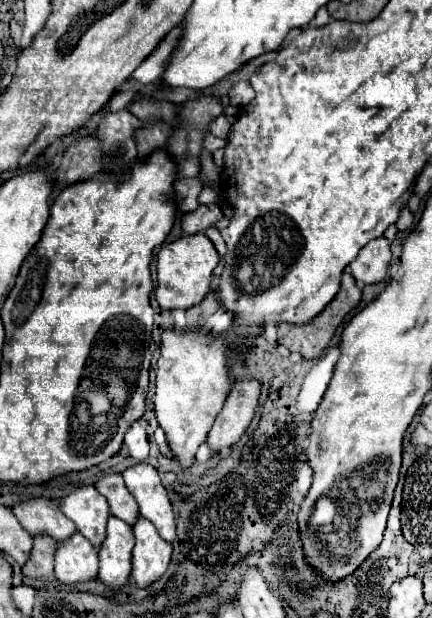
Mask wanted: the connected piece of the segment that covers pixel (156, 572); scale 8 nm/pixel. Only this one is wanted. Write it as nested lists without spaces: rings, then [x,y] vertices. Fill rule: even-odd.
[[[138,519],[132,529],[136,537],[132,577],[140,589],[146,589],[166,573],[172,557],[172,545],[158,535],[156,527],[148,519]]]

